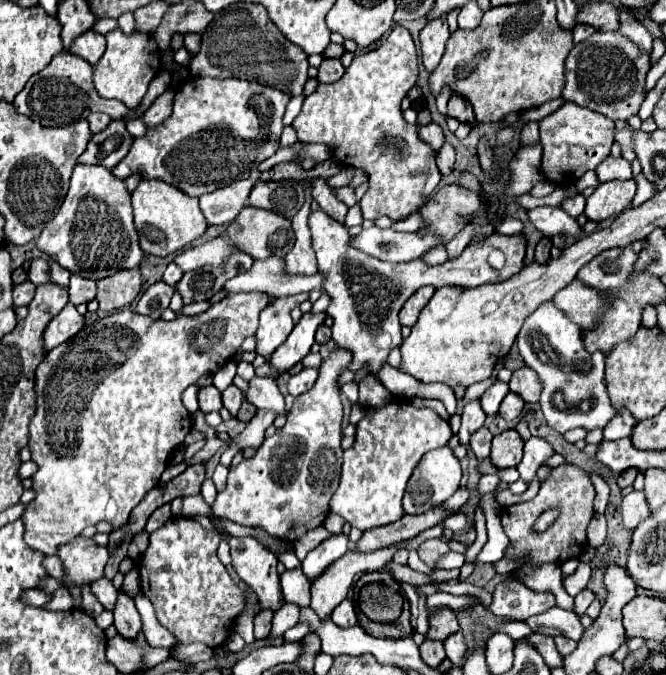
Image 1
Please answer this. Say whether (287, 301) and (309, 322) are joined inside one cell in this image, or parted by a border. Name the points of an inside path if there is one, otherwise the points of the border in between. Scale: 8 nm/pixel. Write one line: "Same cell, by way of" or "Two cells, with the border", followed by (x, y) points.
Two cells, with the border (269, 361), (272, 354), (286, 341), (290, 332), (294, 329), (295, 323)

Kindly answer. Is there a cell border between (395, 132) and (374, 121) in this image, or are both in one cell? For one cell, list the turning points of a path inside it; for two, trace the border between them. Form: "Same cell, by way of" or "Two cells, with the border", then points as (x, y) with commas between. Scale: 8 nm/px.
Same cell, by way of (386, 118)

